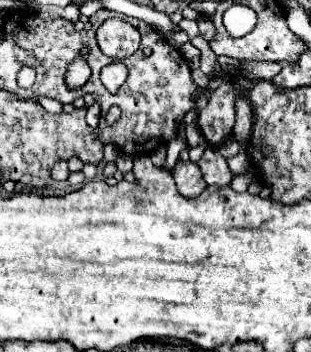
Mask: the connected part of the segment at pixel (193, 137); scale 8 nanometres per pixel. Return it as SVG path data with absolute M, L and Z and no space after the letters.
M193 121L193 123L189 123L187 127L185 127L185 137L187 137L187 143L189 143L189 147L195 147L195 145L199 145L199 143L203 143L205 139L203 139L203 135L199 133L199 127L197 127L197 123Z

